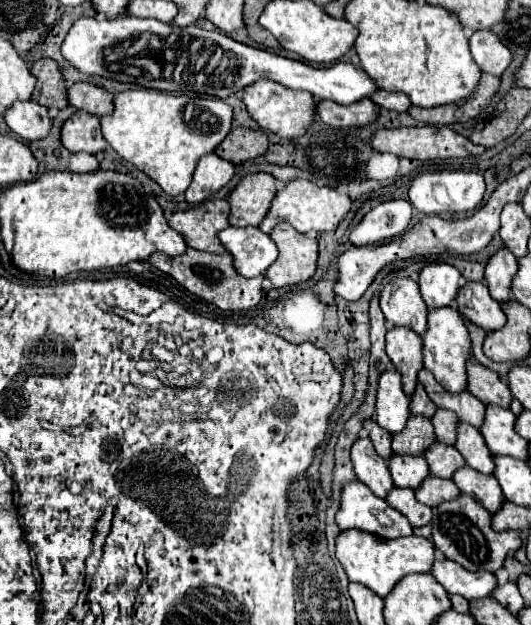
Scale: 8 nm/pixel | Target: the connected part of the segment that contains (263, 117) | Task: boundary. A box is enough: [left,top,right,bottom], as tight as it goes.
[243,79,315,139]

